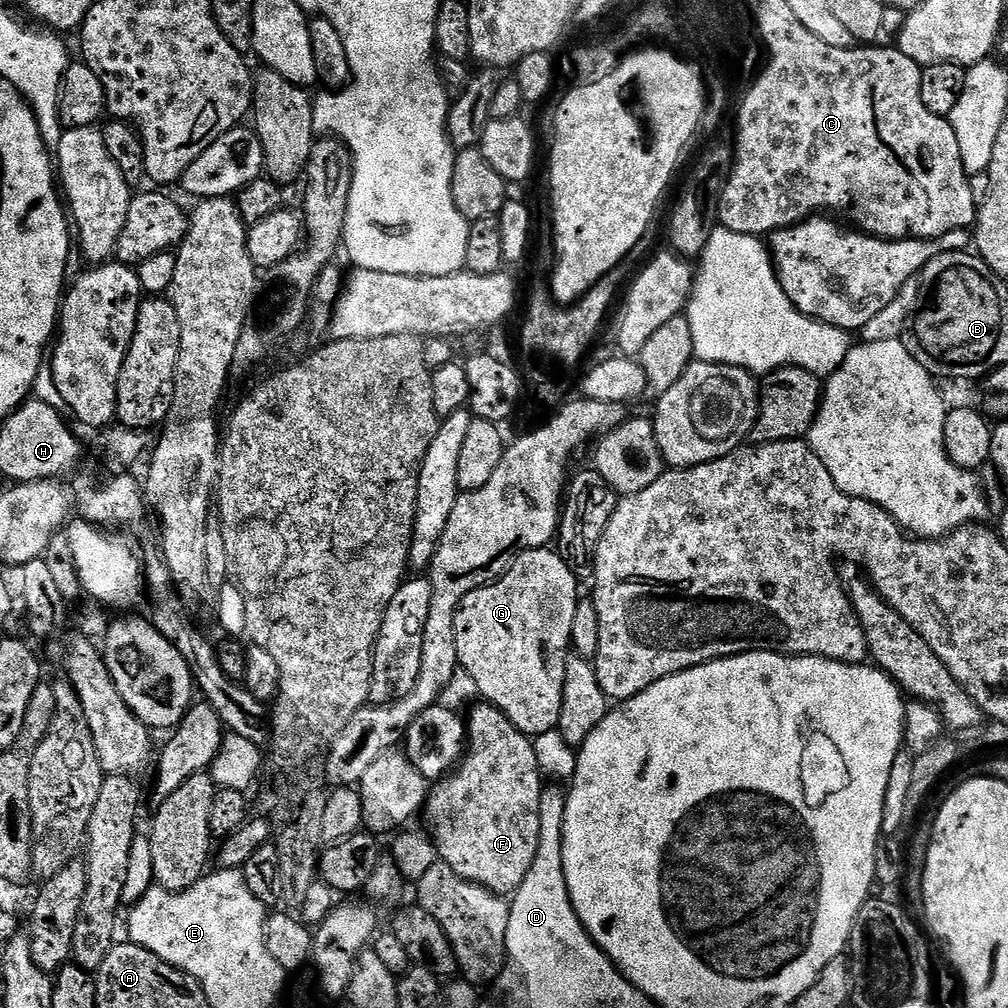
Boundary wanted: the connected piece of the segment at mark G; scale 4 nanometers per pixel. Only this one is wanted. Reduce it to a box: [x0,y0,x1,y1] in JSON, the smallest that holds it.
[456,547,581,738]

